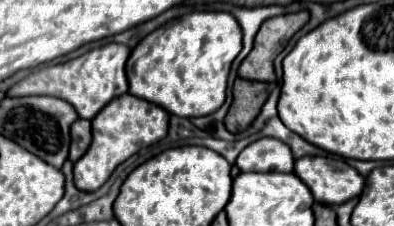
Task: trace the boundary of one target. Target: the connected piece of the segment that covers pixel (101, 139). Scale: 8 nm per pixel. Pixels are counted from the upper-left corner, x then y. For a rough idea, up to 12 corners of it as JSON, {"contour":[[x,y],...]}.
{"contour":[[125,93],[93,123],[75,185],[97,191],[117,165],[167,135],[169,115]]}

